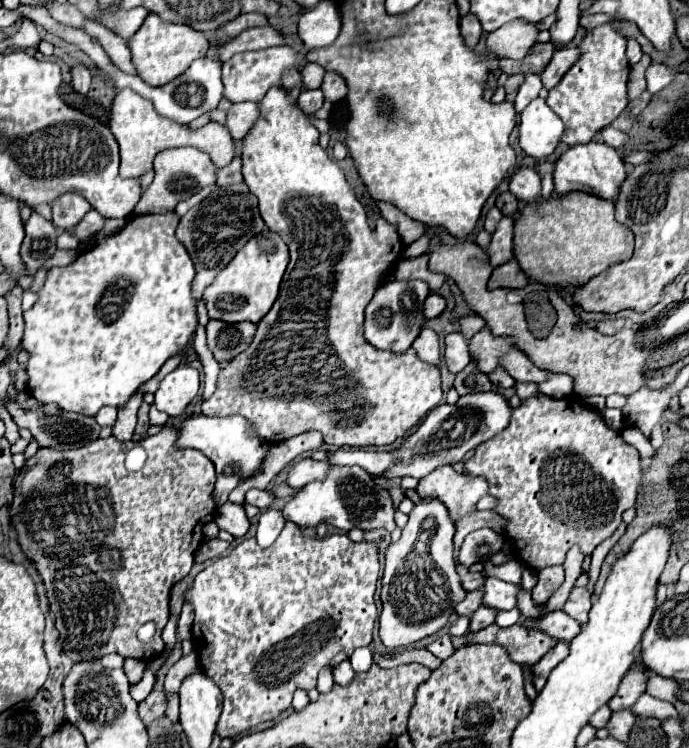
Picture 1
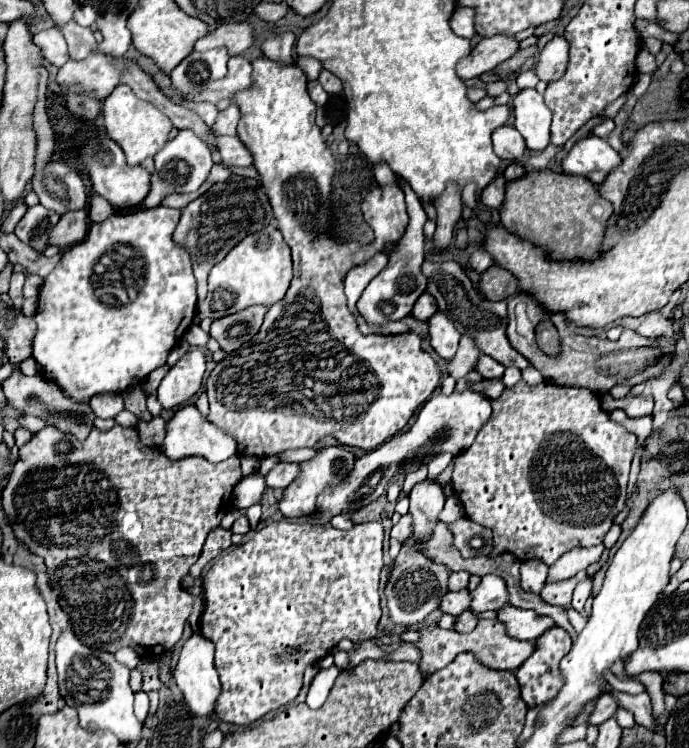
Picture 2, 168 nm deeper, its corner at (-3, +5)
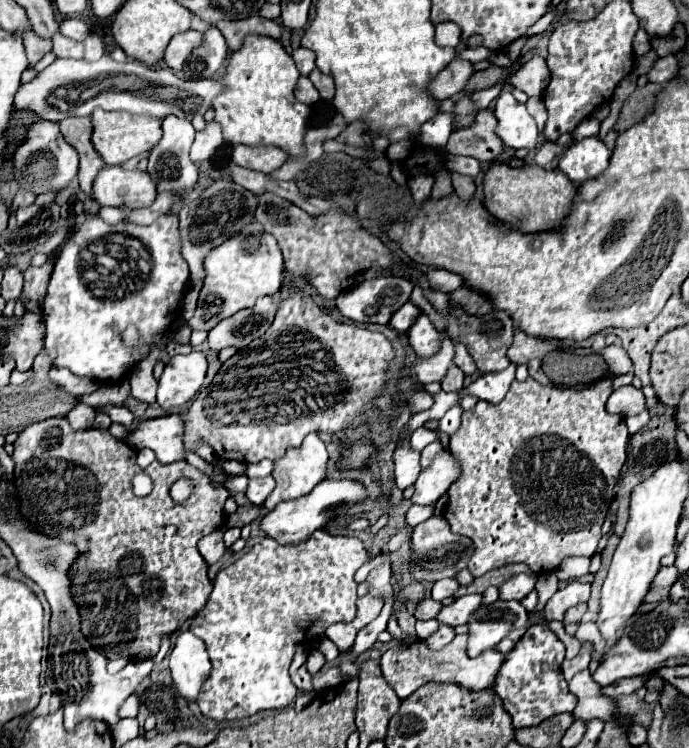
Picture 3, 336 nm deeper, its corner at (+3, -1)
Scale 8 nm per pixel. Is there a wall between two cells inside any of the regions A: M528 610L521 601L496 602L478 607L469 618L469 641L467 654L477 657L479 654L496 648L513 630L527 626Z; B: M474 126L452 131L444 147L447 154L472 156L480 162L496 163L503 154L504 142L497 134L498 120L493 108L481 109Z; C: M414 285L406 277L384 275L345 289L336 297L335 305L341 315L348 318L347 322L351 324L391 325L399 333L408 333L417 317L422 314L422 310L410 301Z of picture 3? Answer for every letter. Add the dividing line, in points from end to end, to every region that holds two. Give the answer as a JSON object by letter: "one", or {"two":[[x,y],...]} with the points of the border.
{"A":"one","B":"one","C":{"two":[[409,301],[391,317],[388,321],[389,324]]}}

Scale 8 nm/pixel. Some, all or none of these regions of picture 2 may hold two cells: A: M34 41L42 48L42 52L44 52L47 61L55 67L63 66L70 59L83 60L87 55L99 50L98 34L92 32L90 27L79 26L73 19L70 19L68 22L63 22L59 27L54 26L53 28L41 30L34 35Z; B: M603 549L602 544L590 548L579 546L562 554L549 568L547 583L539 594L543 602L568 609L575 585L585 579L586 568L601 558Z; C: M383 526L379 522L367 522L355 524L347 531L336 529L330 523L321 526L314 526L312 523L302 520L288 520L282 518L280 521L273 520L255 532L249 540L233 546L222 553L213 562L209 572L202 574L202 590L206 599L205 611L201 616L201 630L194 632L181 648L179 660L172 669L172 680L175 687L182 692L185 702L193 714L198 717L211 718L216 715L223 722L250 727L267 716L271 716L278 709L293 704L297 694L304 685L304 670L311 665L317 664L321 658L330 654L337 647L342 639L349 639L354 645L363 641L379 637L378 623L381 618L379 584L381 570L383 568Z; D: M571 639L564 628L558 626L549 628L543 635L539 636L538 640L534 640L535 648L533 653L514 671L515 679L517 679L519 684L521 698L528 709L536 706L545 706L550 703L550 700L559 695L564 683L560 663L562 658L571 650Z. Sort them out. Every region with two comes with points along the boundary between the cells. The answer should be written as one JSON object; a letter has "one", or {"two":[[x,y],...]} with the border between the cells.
{"A":{"two":[[59,27],[67,44],[70,58]]},"B":{"two":[[585,569],[579,570],[567,579],[547,582]]},"C":{"two":[[199,633],[207,637],[215,648],[213,663],[220,688],[213,704],[214,714]]},"D":"one"}

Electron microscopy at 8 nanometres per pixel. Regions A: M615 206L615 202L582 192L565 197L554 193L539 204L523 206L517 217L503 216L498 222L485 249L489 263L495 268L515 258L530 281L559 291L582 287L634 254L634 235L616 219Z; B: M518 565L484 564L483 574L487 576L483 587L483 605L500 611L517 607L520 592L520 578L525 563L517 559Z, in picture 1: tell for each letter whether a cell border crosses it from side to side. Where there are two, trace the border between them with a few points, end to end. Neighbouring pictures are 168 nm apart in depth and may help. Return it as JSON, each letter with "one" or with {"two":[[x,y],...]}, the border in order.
{"A":{"two":[[515,218],[512,236],[513,257]]},"B":{"two":[[487,576],[493,575],[518,585]]}}

